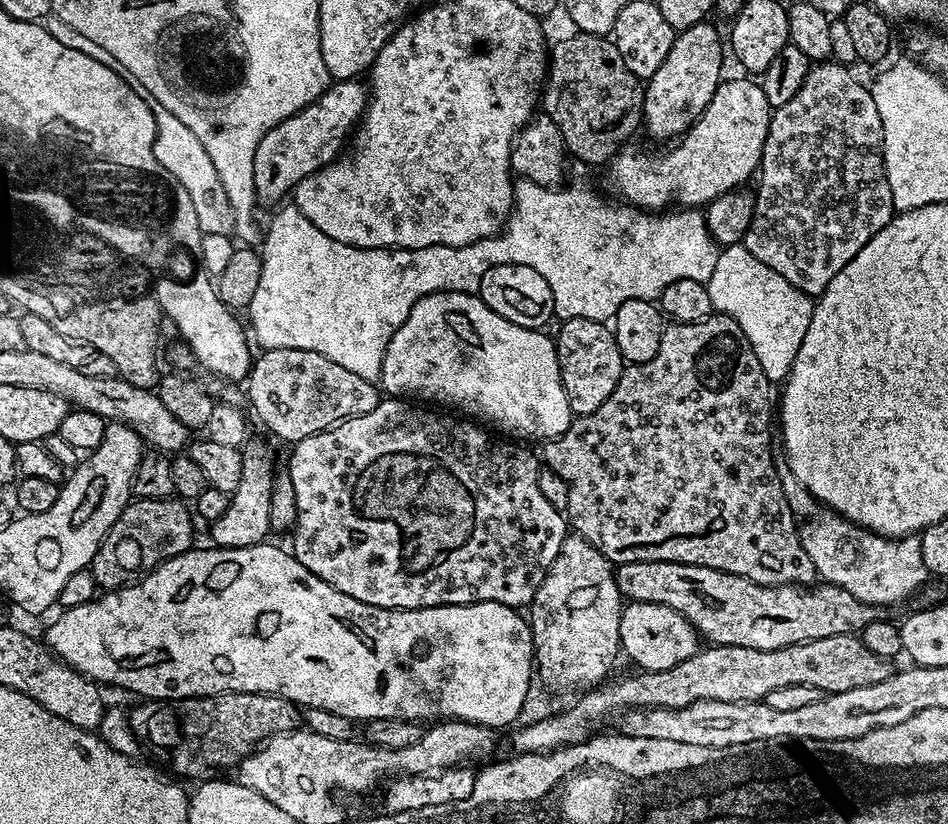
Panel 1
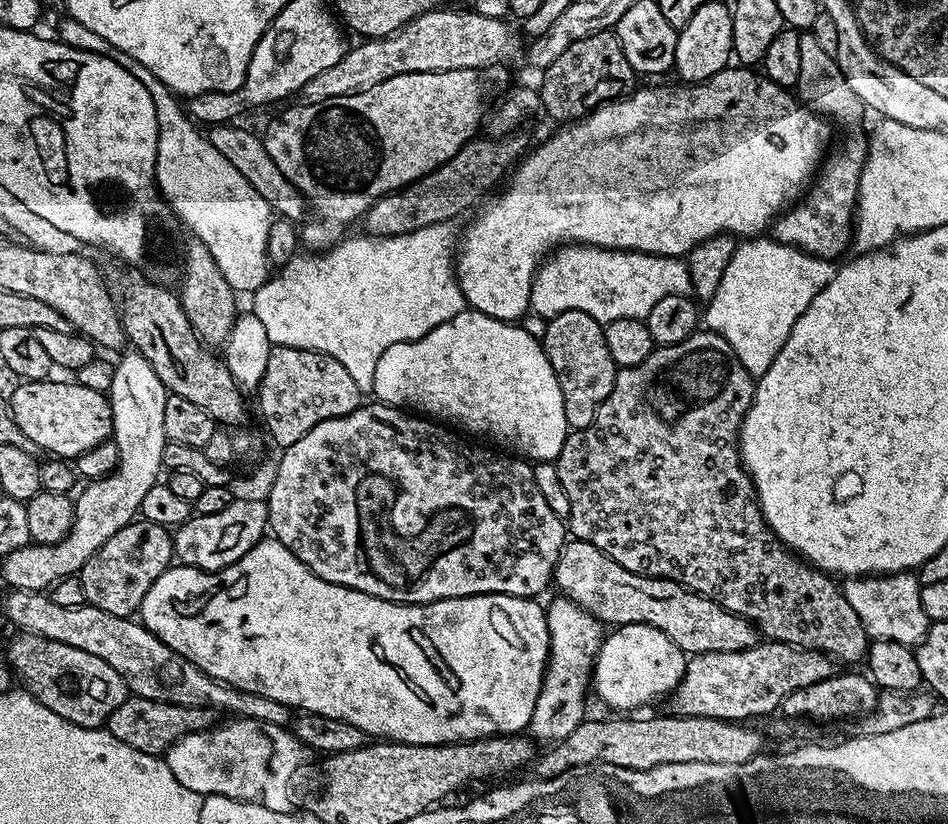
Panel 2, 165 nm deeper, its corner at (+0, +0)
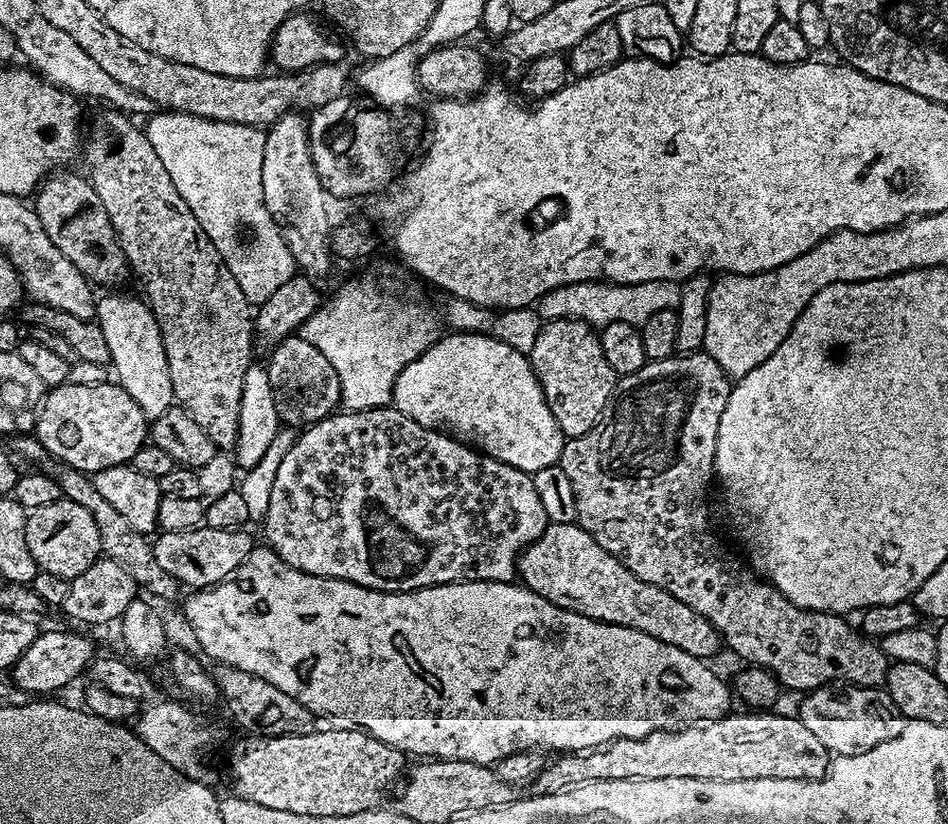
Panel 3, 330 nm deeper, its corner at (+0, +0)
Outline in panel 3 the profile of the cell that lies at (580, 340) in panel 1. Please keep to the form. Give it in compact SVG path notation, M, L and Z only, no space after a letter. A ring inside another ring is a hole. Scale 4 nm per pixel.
M549 320L534 341L530 359L536 380L546 398L546 406L550 406L550 414L554 414L554 422L558 422L561 434L571 438L590 431L598 422L618 379L616 372L610 370L610 362L606 362L606 354L602 354L599 331L581 320Z

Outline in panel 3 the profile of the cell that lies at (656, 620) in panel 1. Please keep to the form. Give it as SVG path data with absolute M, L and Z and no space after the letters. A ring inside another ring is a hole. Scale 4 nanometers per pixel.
M256 546L236 567L234 578L221 580L210 588L191 593L192 597L184 604L184 620L192 627L201 650L210 659L217 660L217 665L244 670L246 674L262 678L270 682L270 686L278 686L282 694L298 698L298 702L302 702L302 706L306 706L306 710L310 710L317 718L329 716L332 719L329 721L347 722L351 727L369 732L374 738L394 746L409 757L416 756L412 758L457 760L492 766L497 760L515 752L586 752L600 748L611 740L642 738L646 734L695 726L717 719L729 711L729 685L727 688L704 665L707 663L701 657L686 654L686 650L678 650L678 646L670 646L633 628L604 624L600 620L591 620L577 612L559 608L526 586L515 588L514 585L512 582L499 584L489 580L466 580L458 584L435 584L433 588L419 588L413 592L375 592L354 582L306 574L286 563L273 548Z

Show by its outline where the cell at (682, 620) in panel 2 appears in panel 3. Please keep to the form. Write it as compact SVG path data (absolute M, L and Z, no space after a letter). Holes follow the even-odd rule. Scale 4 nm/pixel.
M577 523L549 524L544 533L521 552L518 576L519 579L524 579L521 581L534 594L546 598L554 606L577 612L591 620L617 624L623 628L633 628L642 634L650 634L670 646L678 646L678 650L686 650L686 654L691 656L709 658L708 656L714 655L716 651L721 651L722 641L718 630L714 630L714 626L710 626L710 622L706 622L702 614L690 610L686 602L678 602L674 594L658 586L650 586L650 582L642 582L642 578L630 574L630 570L626 570L621 560L602 550L602 546L598 546L598 542L594 542L594 538L590 538L590 534L582 530Z

